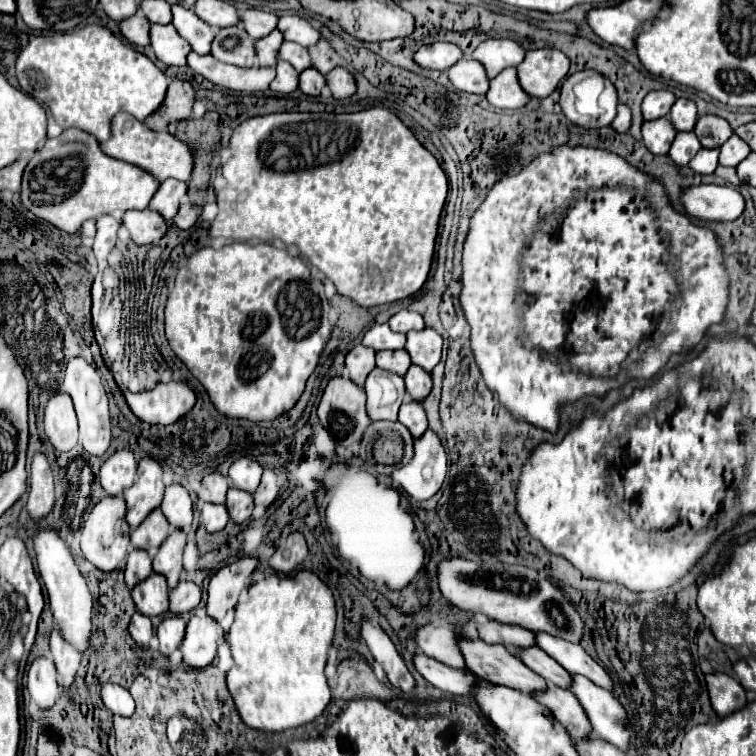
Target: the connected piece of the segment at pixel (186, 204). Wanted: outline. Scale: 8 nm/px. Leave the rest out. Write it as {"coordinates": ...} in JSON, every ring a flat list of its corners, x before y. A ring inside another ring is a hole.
{"coordinates":[[184,199,184,201,180,203,178,215,174,215,172,221,174,221,174,225,180,227,180,229,190,229,190,227,194,227,196,219,198,219,198,211,196,211,196,207,194,207,188,199]]}

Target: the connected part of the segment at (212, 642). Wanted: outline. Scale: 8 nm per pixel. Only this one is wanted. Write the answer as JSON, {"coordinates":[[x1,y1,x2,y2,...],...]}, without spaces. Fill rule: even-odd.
{"coordinates":[[194,615,188,621,186,637,180,645,186,667,208,667,212,665,218,649,218,639,224,637,222,627,208,619,208,615]]}

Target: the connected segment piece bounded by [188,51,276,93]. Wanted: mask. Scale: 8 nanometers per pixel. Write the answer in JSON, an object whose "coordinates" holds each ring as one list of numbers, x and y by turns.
{"coordinates":[[194,51,188,55,188,67,200,73,204,79,212,81,214,85,220,85,232,91,242,91,242,93,266,91,276,75,276,69,272,67,252,67,252,69,234,67,234,65,220,63,212,55,202,57]]}

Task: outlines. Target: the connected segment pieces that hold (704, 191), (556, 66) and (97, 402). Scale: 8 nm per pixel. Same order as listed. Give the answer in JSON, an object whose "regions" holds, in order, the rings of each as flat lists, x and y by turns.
{"regions":[[[698,185,682,193,682,205,704,221,734,221,744,211,744,197,728,185]],[[558,49,528,51,526,59,516,67,518,79,530,97,548,97,566,77,570,67,568,57]],[[72,357,64,363,64,379,62,389,72,397,76,415,78,415,78,427,80,427,80,445,88,455,104,455,110,445,110,413,108,413,108,397,104,391,104,385,100,381,100,375,96,369,86,363,82,357]]]}

